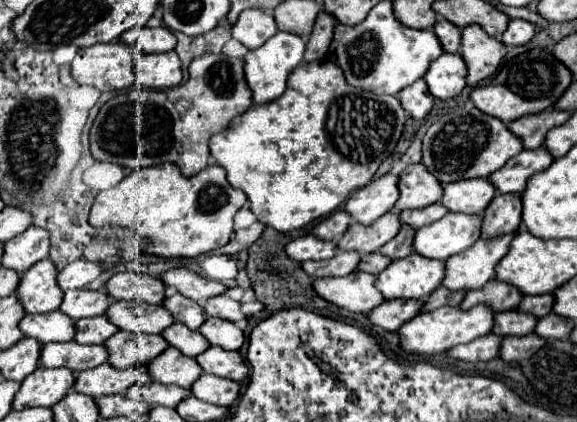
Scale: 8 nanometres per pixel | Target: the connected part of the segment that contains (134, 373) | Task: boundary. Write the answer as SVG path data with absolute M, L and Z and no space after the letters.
M99 365L87 371L81 371L77 375L75 391L91 395L95 399L103 395L115 395L115 393L127 393L129 387L137 383L151 383L151 375L145 365L127 367L127 369L115 369L113 365Z

